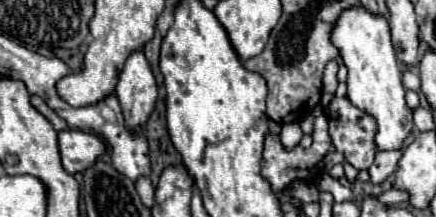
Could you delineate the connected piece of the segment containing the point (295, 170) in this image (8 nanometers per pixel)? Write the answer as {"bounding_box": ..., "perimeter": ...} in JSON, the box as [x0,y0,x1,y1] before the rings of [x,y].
{"bounding_box":[263,105,331,192],"perimeter":[[[317,105],[311,110],[313,116],[313,144],[309,150],[303,148],[293,148],[291,152],[287,152],[281,144],[279,144],[279,136],[267,136],[265,138],[265,146],[267,146],[267,156],[263,156],[263,176],[271,182],[271,188],[275,192],[281,192],[285,186],[289,186],[293,180],[307,180],[311,182],[317,176],[317,162],[327,154],[329,146],[331,146],[331,138],[327,134],[327,116],[323,114],[321,105]]]}

